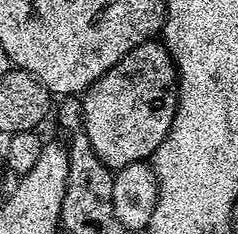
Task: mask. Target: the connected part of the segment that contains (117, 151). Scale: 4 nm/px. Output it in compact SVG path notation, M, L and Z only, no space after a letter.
M148 41L137 45L113 69L109 69L93 86L82 92L83 126L89 145L93 145L93 153L97 153L99 160L110 167L112 172L120 171L125 165L142 163L150 160L155 150L165 141L169 129L173 125L175 110L179 108L179 75L175 72L175 63L171 54L159 41Z

